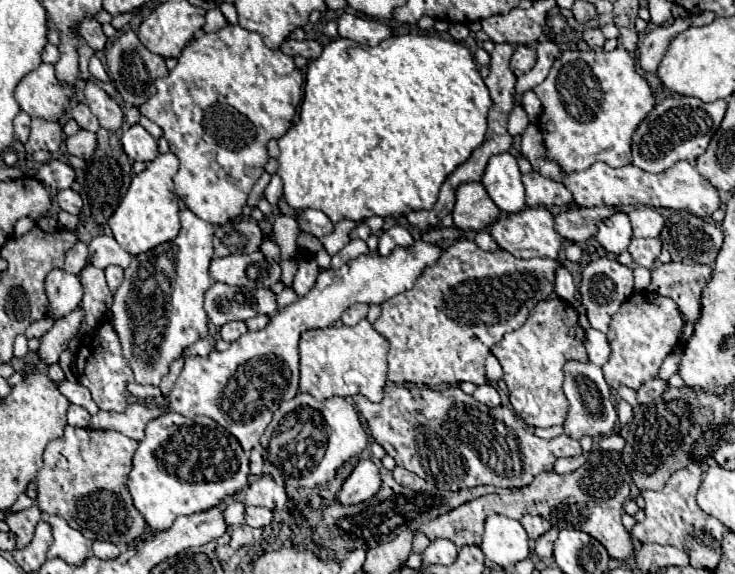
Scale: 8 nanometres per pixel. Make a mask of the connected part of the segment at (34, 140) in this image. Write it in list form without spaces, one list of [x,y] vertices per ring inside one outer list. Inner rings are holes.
[[[32,120],[30,128],[30,138],[24,144],[27,153],[32,154],[38,150],[46,152],[58,152],[62,144],[62,126],[60,122],[50,122],[50,120]]]

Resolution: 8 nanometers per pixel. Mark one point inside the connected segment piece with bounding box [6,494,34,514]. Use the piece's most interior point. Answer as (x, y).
(22, 502)

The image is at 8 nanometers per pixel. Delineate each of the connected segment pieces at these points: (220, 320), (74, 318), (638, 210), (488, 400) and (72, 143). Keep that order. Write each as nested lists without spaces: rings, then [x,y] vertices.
[[[220,282],[206,292],[204,308],[210,322],[218,328],[232,320],[272,316],[280,310],[276,294],[270,288],[242,288]]]
[[[78,306],[74,312],[70,312],[68,316],[64,316],[62,320],[56,320],[52,330],[40,340],[42,346],[38,350],[40,358],[46,362],[46,364],[54,364],[58,362],[58,356],[68,348],[68,342],[70,338],[78,332],[80,324],[84,320],[84,310],[82,306]]]
[[[636,206],[628,212],[630,222],[632,222],[632,232],[634,236],[658,236],[660,230],[664,228],[664,218],[650,206]]]
[[[492,384],[478,386],[472,396],[474,396],[478,402],[486,404],[486,406],[500,406],[500,394],[498,394],[498,390],[496,390]]]
[[[80,130],[78,134],[66,138],[66,150],[72,156],[90,160],[94,156],[94,152],[96,152],[96,134]]]

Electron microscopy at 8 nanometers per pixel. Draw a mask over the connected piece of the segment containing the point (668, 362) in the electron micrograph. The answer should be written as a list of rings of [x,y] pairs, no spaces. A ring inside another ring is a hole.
[[[682,344],[678,346],[678,350],[676,350],[674,354],[670,354],[670,356],[662,362],[662,366],[660,366],[656,378],[660,378],[660,380],[668,380],[672,374],[678,372],[678,352],[682,352]]]

